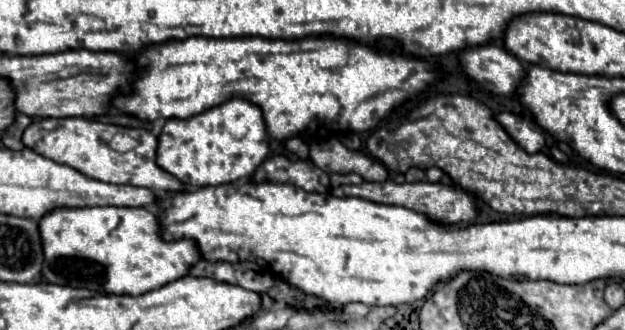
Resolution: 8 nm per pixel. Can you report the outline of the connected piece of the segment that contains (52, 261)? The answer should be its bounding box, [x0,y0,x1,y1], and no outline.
[38,206,200,296]

